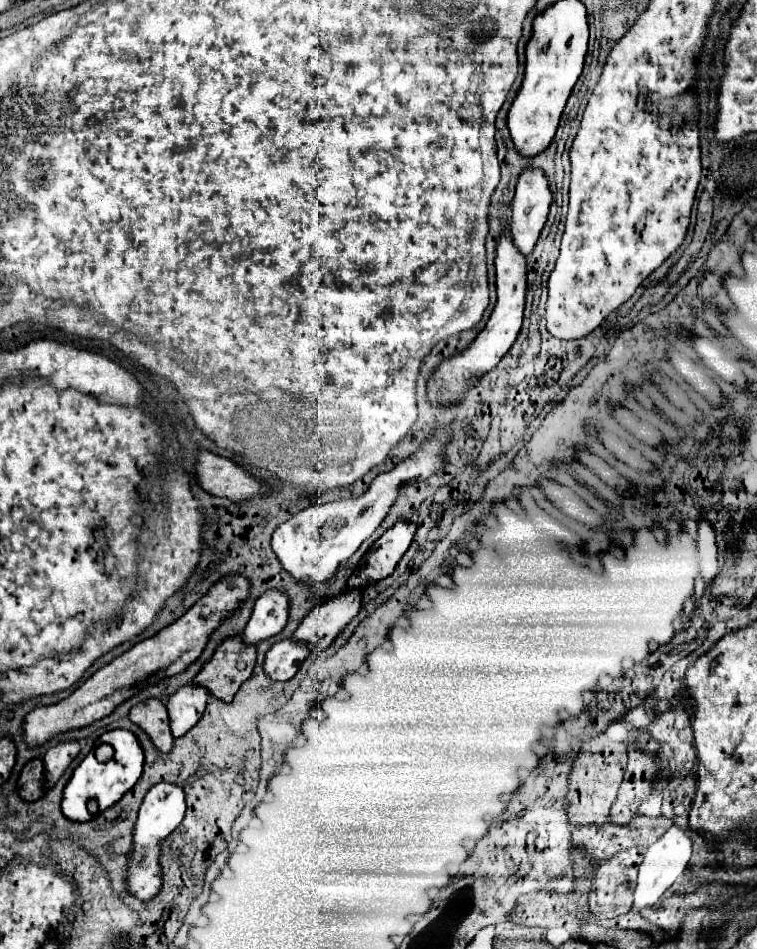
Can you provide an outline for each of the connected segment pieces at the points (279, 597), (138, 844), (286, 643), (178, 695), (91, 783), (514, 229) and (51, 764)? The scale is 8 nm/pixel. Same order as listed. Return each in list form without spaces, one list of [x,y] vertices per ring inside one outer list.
[[[267,592],[255,602],[255,610],[251,620],[245,626],[243,642],[257,646],[259,642],[279,634],[289,616],[289,600],[281,592]]]
[[[159,782],[147,792],[139,810],[135,830],[133,830],[133,846],[131,846],[129,864],[125,870],[127,892],[139,902],[149,902],[159,894],[161,890],[161,866],[159,866],[161,840],[167,838],[181,824],[183,816],[185,816],[185,796],[179,786],[169,784],[169,782]]]
[[[291,638],[277,642],[265,656],[265,674],[275,682],[291,680],[297,674],[301,662],[309,656],[309,652],[311,648],[307,644],[297,644]]]
[[[187,684],[179,688],[167,702],[169,712],[169,724],[173,738],[185,736],[203,716],[203,710],[207,706],[207,690],[201,686]]]
[[[111,730],[111,732],[103,734],[99,740],[103,744],[111,744],[115,754],[107,762],[99,762],[95,758],[95,752],[89,752],[85,756],[85,760],[75,768],[71,780],[65,786],[63,802],[61,802],[61,810],[63,810],[63,816],[67,820],[73,820],[73,822],[87,822],[87,820],[91,820],[93,816],[87,810],[87,802],[89,800],[97,800],[99,812],[105,812],[109,806],[119,802],[123,798],[123,794],[127,794],[137,784],[137,780],[141,776],[143,750],[141,750],[137,738],[129,730]]]
[[[529,168],[523,170],[515,198],[511,202],[511,240],[523,256],[529,256],[547,220],[551,206],[551,190],[543,170]]]
[[[77,742],[59,744],[59,746],[51,748],[45,754],[45,758],[43,758],[43,764],[45,764],[45,790],[55,786],[55,782],[69,768],[69,764],[75,760],[77,754],[79,754],[79,744]]]

